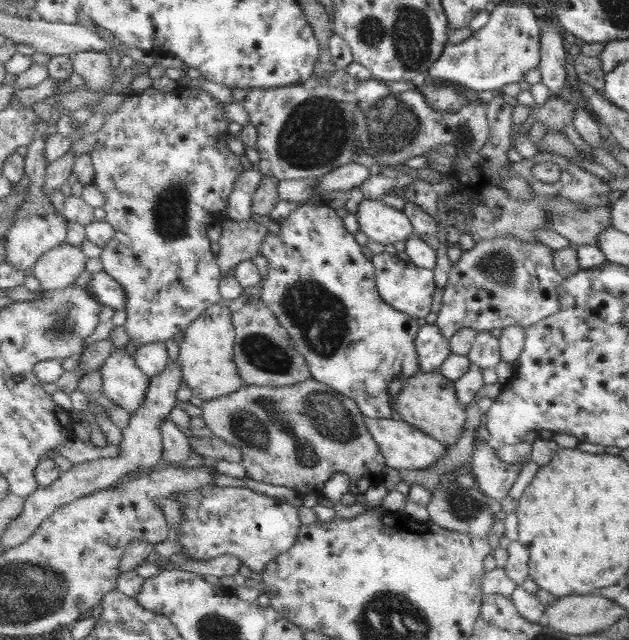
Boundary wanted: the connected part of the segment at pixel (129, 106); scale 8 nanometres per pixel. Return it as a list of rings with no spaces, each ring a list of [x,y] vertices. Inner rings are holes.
[[[179,86],[175,90],[165,93],[160,89],[151,87],[149,90],[141,91],[139,94],[129,92],[129,97],[112,114],[106,116],[105,124],[97,132],[97,135],[100,140],[98,140],[98,145],[91,153],[96,171],[93,183],[107,198],[103,206],[103,209],[107,212],[106,221],[112,223],[116,228],[115,239],[104,248],[101,257],[103,269],[124,286],[126,291],[128,302],[125,309],[129,314],[129,321],[125,329],[130,340],[135,341],[138,346],[159,343],[159,341],[170,341],[178,333],[185,332],[188,328],[191,328],[199,320],[199,317],[203,316],[213,305],[224,302],[221,293],[221,282],[225,274],[222,267],[220,267],[218,256],[214,255],[214,251],[212,251],[210,237],[200,235],[200,225],[204,229],[206,225],[212,225],[216,219],[222,219],[222,215],[227,217],[232,193],[235,192],[236,183],[238,183],[240,175],[244,173],[242,159],[236,153],[230,151],[230,145],[228,145],[230,135],[228,109],[220,99],[216,99],[212,93],[202,91],[202,89]]]

